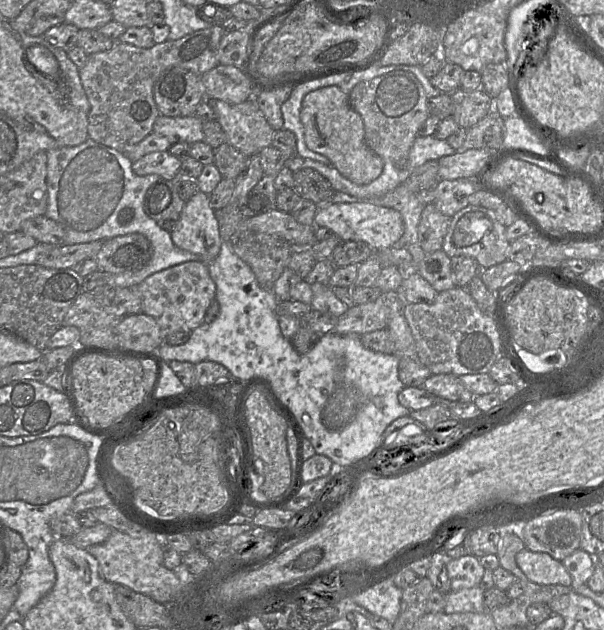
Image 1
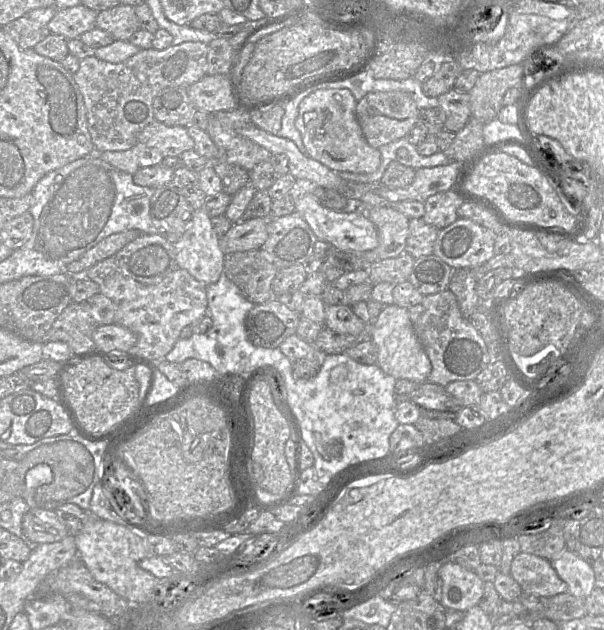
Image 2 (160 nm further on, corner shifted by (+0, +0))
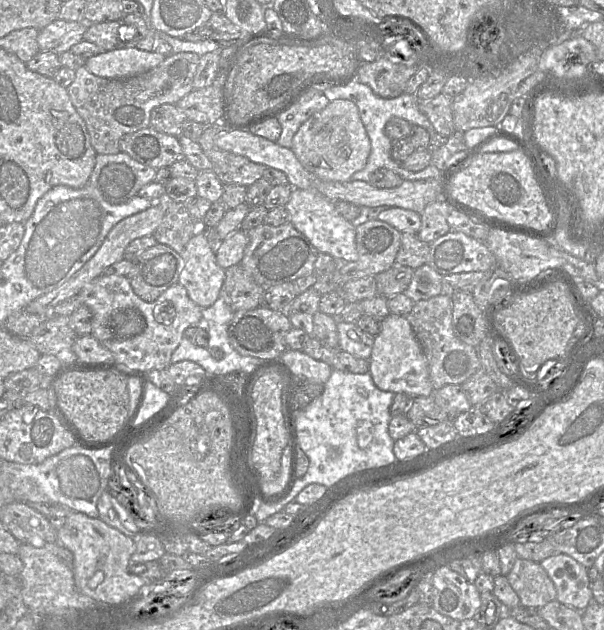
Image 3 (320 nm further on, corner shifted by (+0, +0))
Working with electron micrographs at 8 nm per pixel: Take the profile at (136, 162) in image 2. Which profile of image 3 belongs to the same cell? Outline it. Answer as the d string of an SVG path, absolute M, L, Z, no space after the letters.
M127 153L96 154L96 162L89 179L89 184L95 187L103 198L111 204L121 204L136 196L146 184L154 181L157 169L133 159Z

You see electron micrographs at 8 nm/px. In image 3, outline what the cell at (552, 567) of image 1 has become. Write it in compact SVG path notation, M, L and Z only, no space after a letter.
M518 557L507 579L525 607L539 609L556 600L556 588L540 563Z

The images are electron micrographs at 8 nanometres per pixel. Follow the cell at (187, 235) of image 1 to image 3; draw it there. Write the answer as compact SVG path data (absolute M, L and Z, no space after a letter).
M203 230L191 237L184 251L181 253L183 269L179 283L185 287L189 298L202 309L210 307L220 297L220 291L225 280L225 269L217 262L214 246L204 235Z

